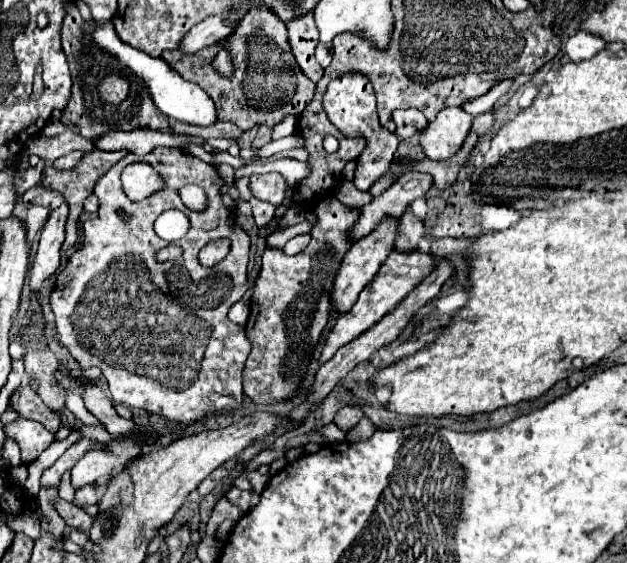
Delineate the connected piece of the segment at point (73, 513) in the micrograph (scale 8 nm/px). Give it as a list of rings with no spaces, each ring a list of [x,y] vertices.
[[[55,498],[53,502],[53,508],[59,512],[59,516],[65,520],[65,524],[69,528],[79,528],[79,530],[89,530],[91,524],[93,524],[93,516],[89,516],[83,508],[79,506],[73,506],[69,502],[65,502],[63,498]]]

